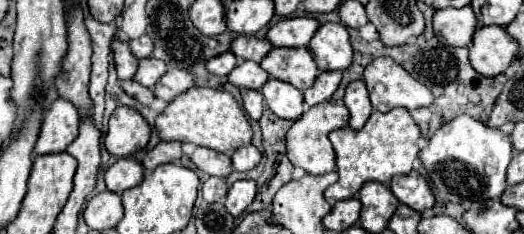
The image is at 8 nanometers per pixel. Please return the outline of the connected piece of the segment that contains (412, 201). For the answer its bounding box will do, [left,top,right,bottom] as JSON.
[390,171,434,211]

